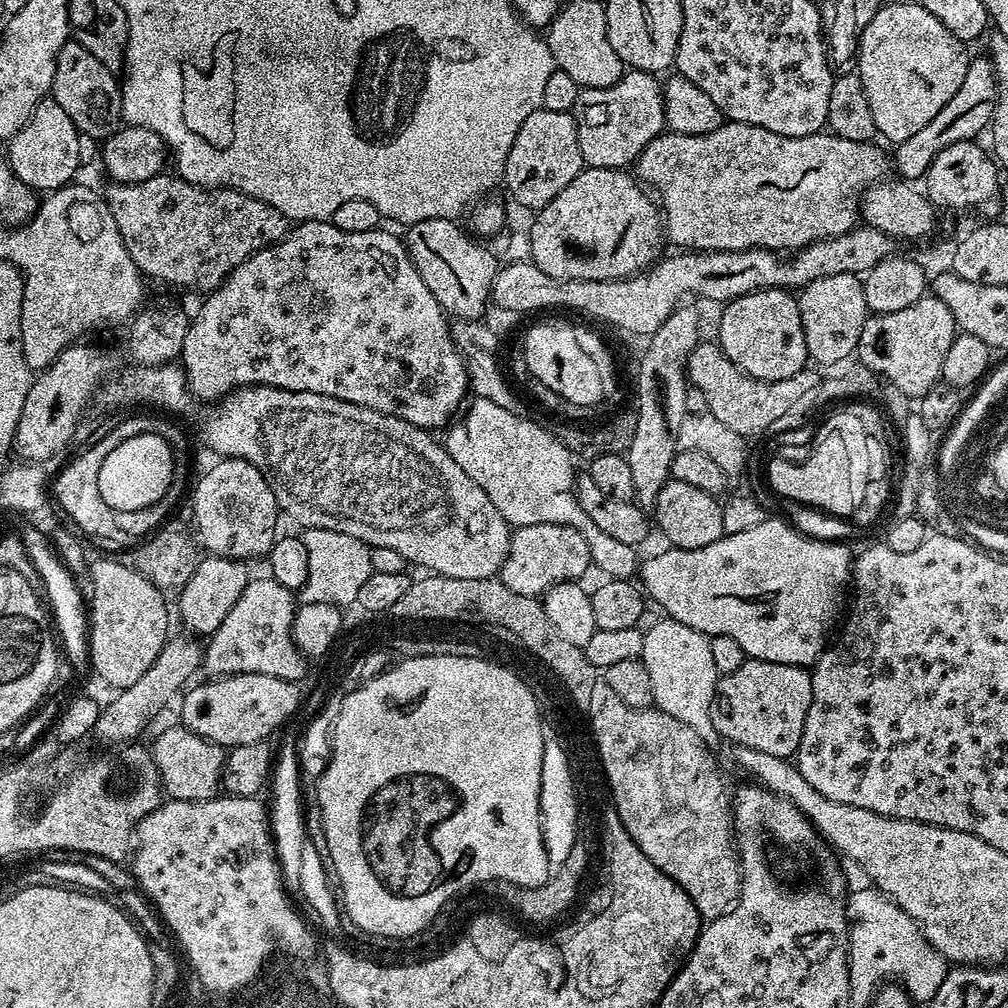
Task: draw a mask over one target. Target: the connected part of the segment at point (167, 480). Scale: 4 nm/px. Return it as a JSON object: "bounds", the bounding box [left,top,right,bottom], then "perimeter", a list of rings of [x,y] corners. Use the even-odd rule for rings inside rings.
{"bounds":[98,433,175,514],"perimeter":[[[144,433],[116,447],[106,462],[102,462],[102,470],[98,470],[98,491],[102,493],[102,502],[117,514],[141,512],[146,506],[154,506],[154,502],[158,502],[172,485],[175,464],[168,441],[167,435]]]}

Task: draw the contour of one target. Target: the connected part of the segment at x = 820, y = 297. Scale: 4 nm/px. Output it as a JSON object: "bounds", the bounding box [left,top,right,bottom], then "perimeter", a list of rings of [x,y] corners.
{"bounds":[799,272,869,365],"perimeter":[[[843,272],[842,274],[830,274],[826,278],[818,278],[814,282],[804,285],[799,289],[800,313],[802,314],[802,334],[806,334],[806,350],[813,361],[820,364],[843,365],[849,355],[855,353],[858,346],[858,338],[862,338],[862,326],[869,318],[866,306],[866,294],[862,294],[863,279],[857,273]]]}

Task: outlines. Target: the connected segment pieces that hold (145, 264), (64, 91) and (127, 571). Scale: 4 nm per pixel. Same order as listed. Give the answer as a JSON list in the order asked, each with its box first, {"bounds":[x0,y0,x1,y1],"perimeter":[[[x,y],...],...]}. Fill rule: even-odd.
[{"bounds":[106,174,290,294],"perimeter":[[[161,174],[146,178],[146,182],[133,184],[109,183],[106,191],[108,209],[114,214],[118,234],[122,234],[126,250],[138,266],[141,276],[149,281],[161,280],[164,284],[177,284],[192,292],[207,294],[234,271],[246,258],[271,244],[277,244],[288,233],[290,222],[281,212],[266,202],[236,188],[201,188],[191,184],[179,174]]]},{"bounds":[50,39,121,142],"perimeter":[[[69,39],[62,50],[58,50],[50,96],[58,102],[58,106],[62,106],[62,110],[66,110],[66,114],[70,114],[70,122],[74,122],[81,137],[88,139],[89,136],[96,142],[102,142],[121,127],[120,84],[117,77],[76,39]]]},{"bounds":[90,558,170,690],"perimeter":[[[116,558],[100,560],[91,565],[90,581],[92,580],[92,600],[90,596],[90,645],[91,671],[97,672],[112,690],[119,690],[126,686],[134,686],[150,666],[158,658],[165,642],[170,638],[168,632],[168,608],[166,597],[135,568],[120,565]]]}]

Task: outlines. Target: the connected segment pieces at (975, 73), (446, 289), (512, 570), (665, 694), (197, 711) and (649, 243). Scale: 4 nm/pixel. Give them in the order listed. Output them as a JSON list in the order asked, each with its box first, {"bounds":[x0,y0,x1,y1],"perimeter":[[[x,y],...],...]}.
[{"bounds":[890,55,996,182],"perimeter":[[[973,55],[968,61],[966,78],[962,86],[958,86],[958,94],[922,126],[922,130],[917,130],[911,138],[906,138],[903,142],[895,145],[891,153],[890,160],[894,165],[895,175],[899,179],[909,182],[923,181],[925,174],[928,173],[930,162],[934,162],[936,155],[959,140],[976,140],[979,132],[989,127],[992,123],[994,114],[994,102],[996,101],[996,79],[992,73],[992,62],[987,55]]]},{"bounds":[407,218,498,320],"perimeter":[[[426,218],[426,222],[407,225],[408,257],[414,262],[418,274],[422,274],[422,282],[426,282],[430,294],[438,298],[445,313],[457,320],[480,320],[483,312],[490,308],[498,263],[495,254],[484,245],[487,243],[467,231],[464,233],[456,223],[455,219]]]},{"bounds":[498,525,591,597],"perimeter":[[[566,525],[522,526],[512,532],[512,541],[508,553],[500,567],[498,578],[514,594],[543,597],[548,589],[564,580],[579,581],[590,570],[591,552],[585,539],[575,528]]]},{"bounds":[642,619,722,746],"perimeter":[[[663,619],[646,628],[642,646],[642,659],[654,690],[654,705],[666,714],[674,714],[678,722],[686,722],[702,742],[716,746],[722,738],[712,725],[710,702],[714,702],[718,673],[708,637],[682,622]]]},{"bounds":[179,674,302,750],"perimeter":[[[270,674],[222,676],[207,682],[209,684],[193,683],[183,693],[184,701],[183,696],[179,701],[179,723],[191,732],[197,732],[203,740],[228,750],[246,746],[246,742],[268,740],[271,732],[279,733],[288,724],[287,720],[297,715],[302,703],[302,692],[296,689],[299,687],[293,681],[274,678]]]},{"bounds":[530,167,665,280],"perimeter":[[[585,167],[558,198],[539,209],[535,216],[536,221],[530,227],[531,263],[559,280],[621,280],[623,276],[632,276],[656,263],[661,255],[660,240],[662,244],[665,239],[657,201],[641,187],[631,171],[619,168]]]}]

